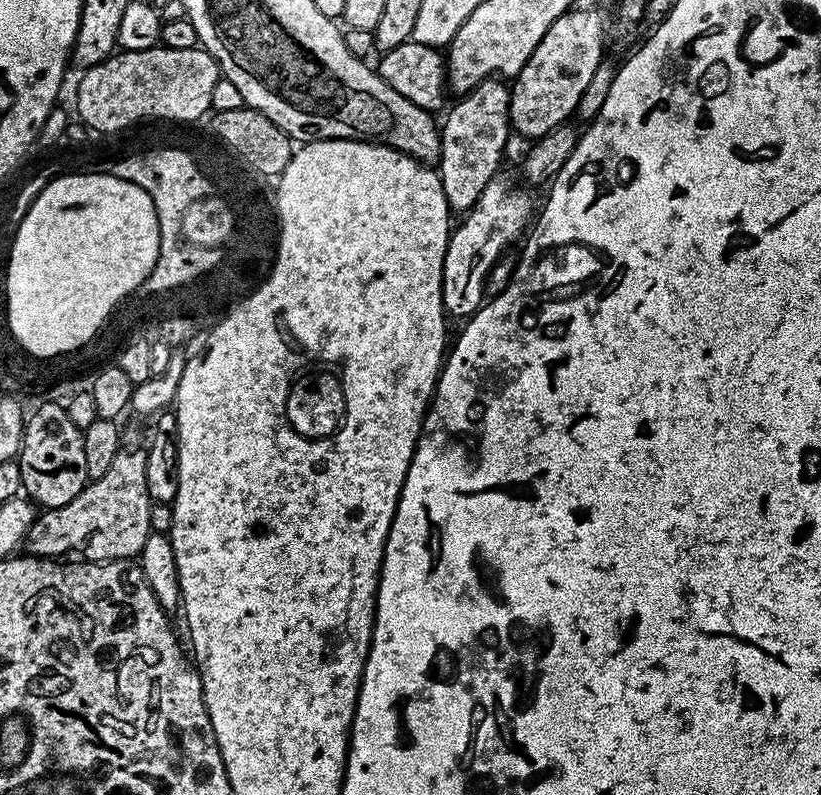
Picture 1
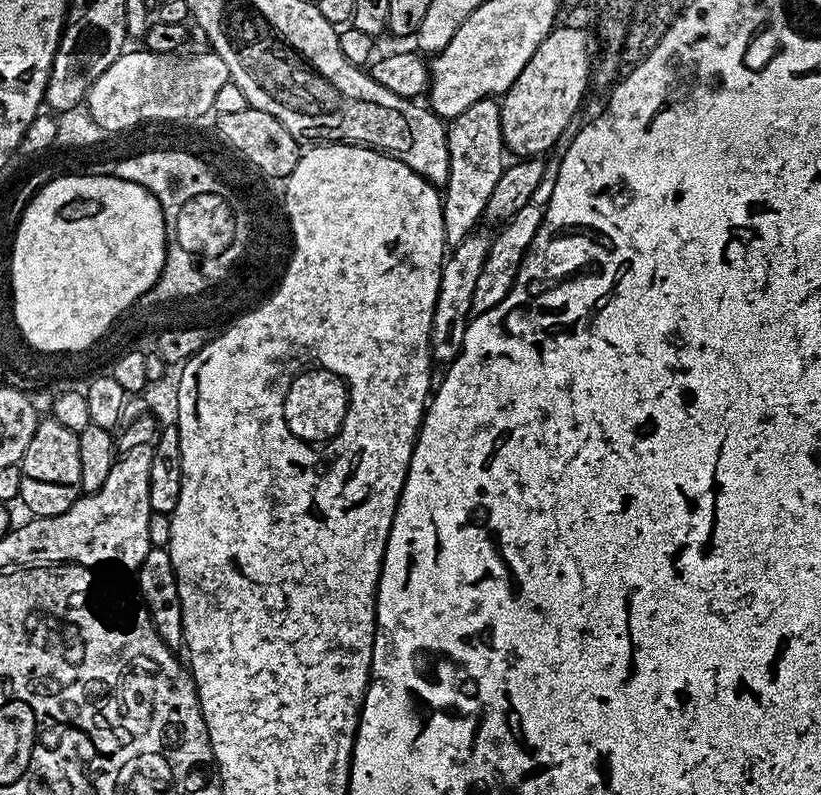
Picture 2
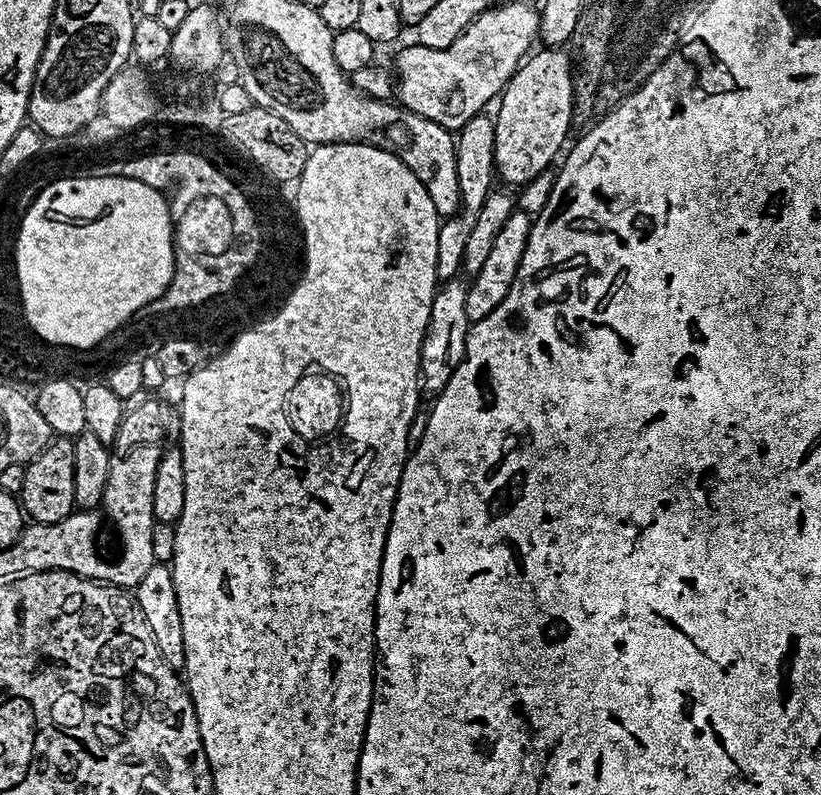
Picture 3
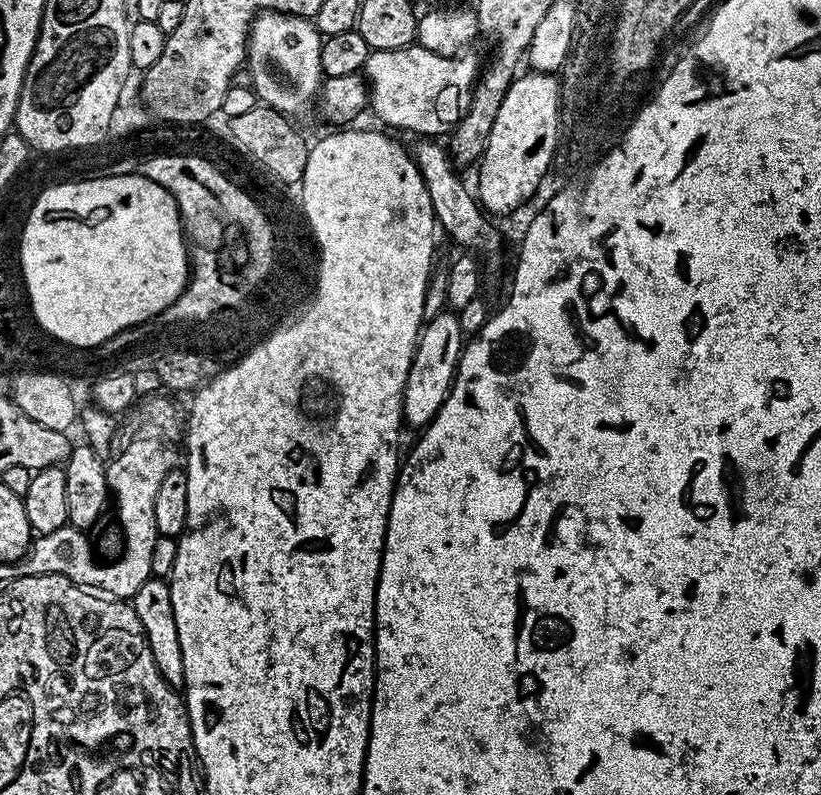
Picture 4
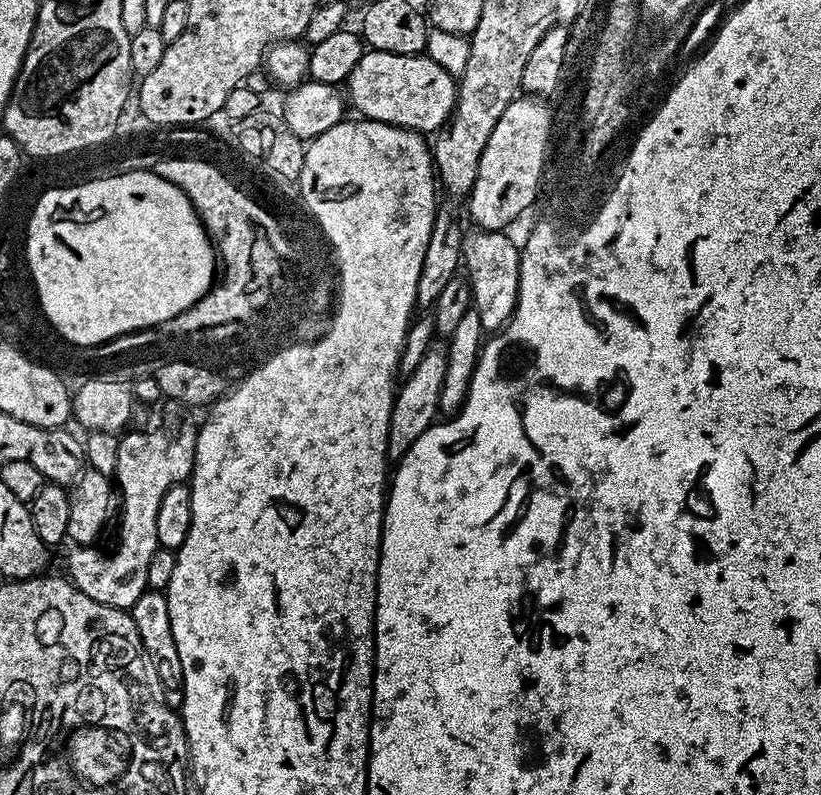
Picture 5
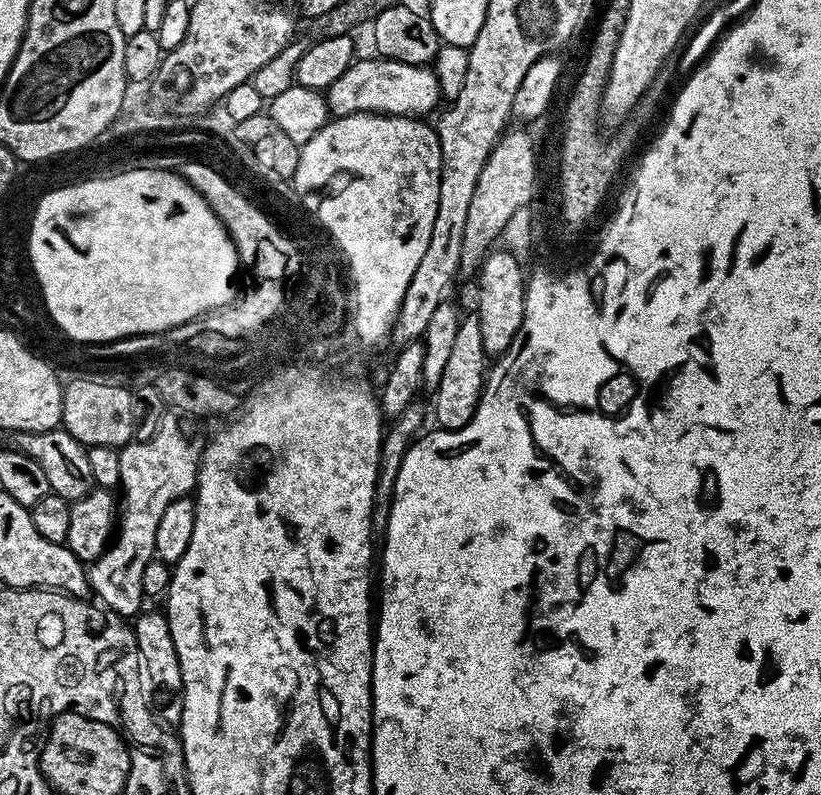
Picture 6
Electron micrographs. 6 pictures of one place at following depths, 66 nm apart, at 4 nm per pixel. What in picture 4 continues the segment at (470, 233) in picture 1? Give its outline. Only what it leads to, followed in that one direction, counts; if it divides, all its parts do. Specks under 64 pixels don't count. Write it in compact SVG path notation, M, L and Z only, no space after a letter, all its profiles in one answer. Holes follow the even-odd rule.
M445 310L431 317L421 327L414 358L410 362L410 374L406 378L402 394L402 414L407 427L423 429L431 424L436 412L442 410L452 384L456 381L456 369L460 367L460 354L464 351L465 343L466 335L455 311Z

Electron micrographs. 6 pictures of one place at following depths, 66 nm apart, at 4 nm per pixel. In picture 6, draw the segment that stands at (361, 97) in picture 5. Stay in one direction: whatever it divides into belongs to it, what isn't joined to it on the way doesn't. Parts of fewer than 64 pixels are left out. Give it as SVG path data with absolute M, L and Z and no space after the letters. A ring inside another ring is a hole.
M387 58L375 59L353 60L346 74L327 88L328 111L333 117L352 116L355 112L378 112L385 116L424 118L427 112L437 111L436 103L441 103L442 97L440 83L431 67Z

